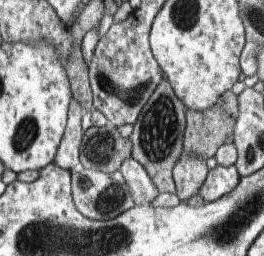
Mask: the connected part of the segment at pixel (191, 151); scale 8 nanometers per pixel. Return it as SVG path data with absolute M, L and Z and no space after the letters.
M231 90L223 94L218 102L205 112L187 109L187 130L186 130L186 154L197 156L207 160L222 148L226 143L231 143L234 137L235 122L238 121L239 104L238 96Z

